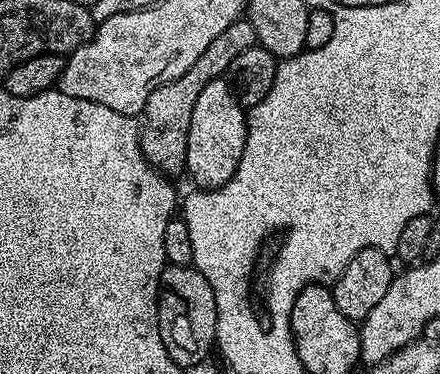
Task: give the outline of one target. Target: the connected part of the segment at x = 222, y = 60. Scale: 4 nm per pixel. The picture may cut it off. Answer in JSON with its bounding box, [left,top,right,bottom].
[139,18,257,177]

